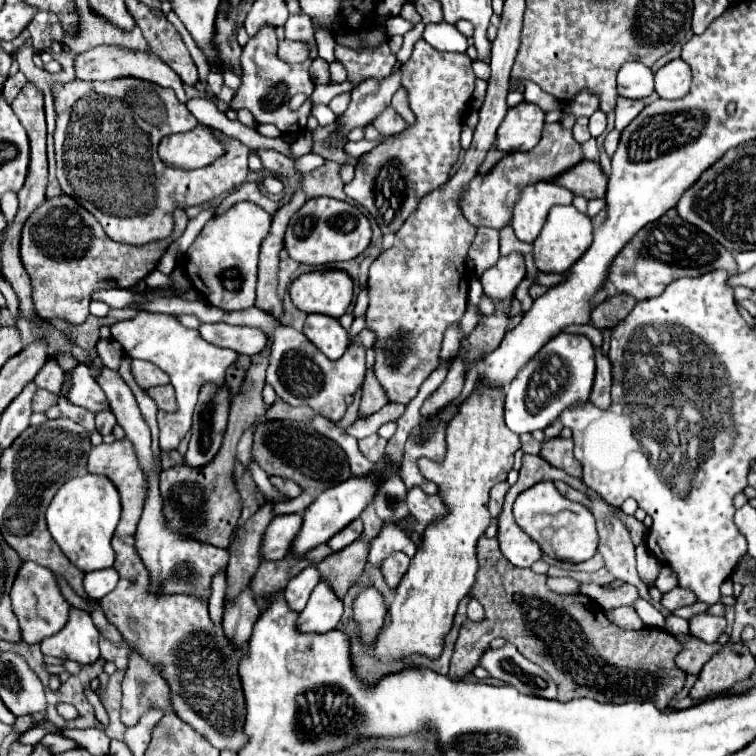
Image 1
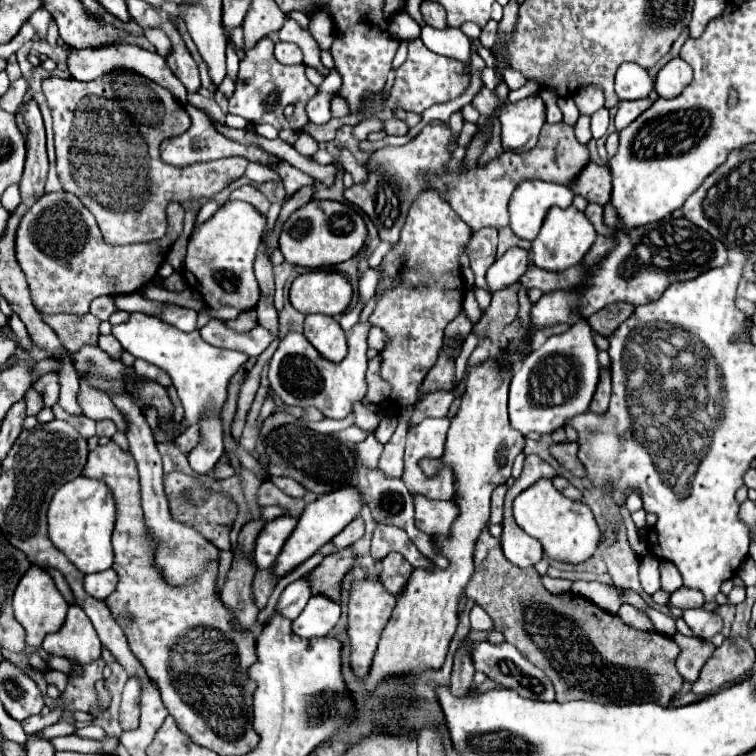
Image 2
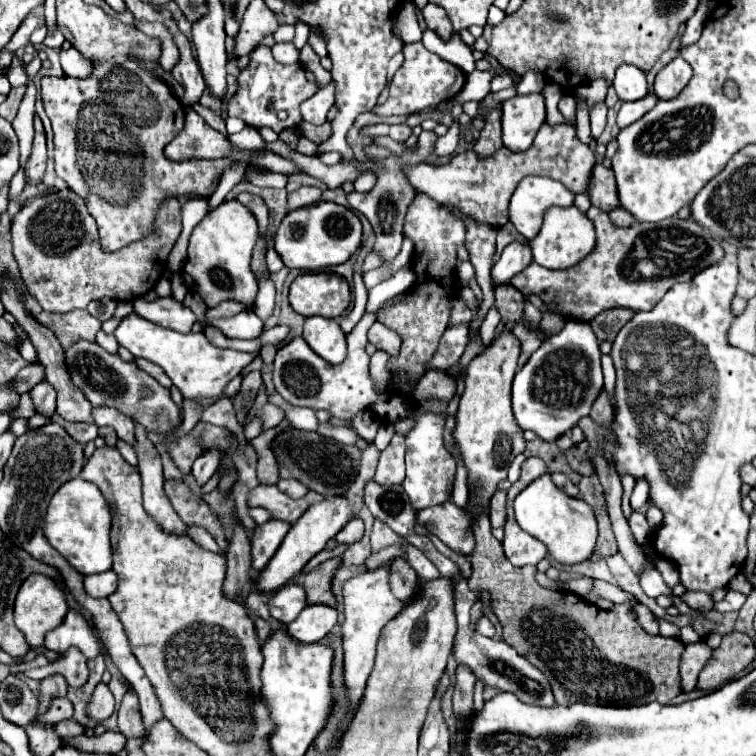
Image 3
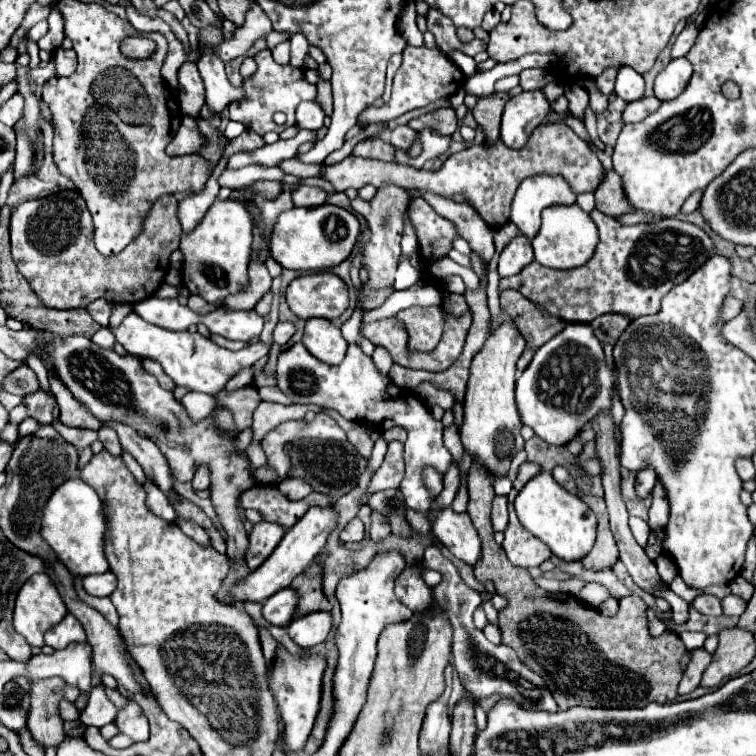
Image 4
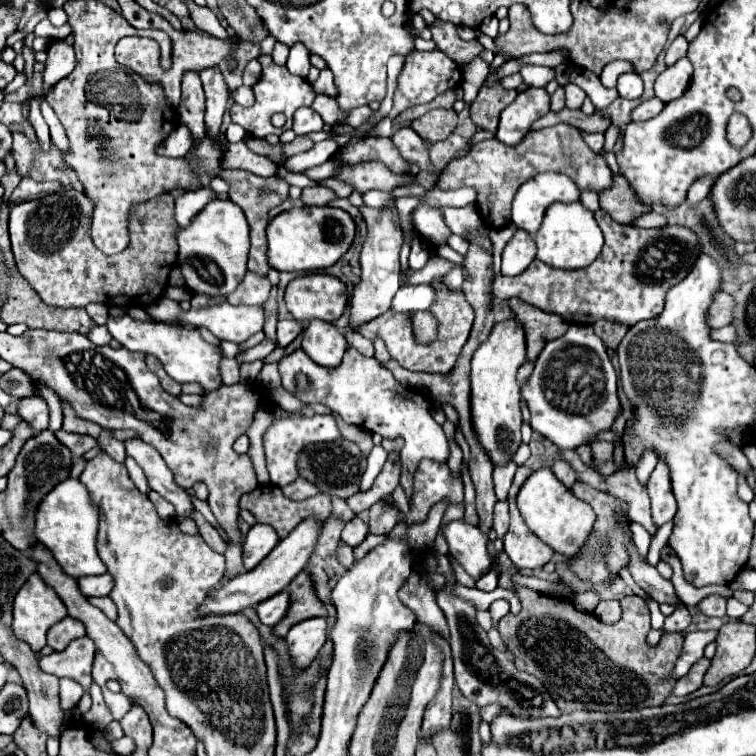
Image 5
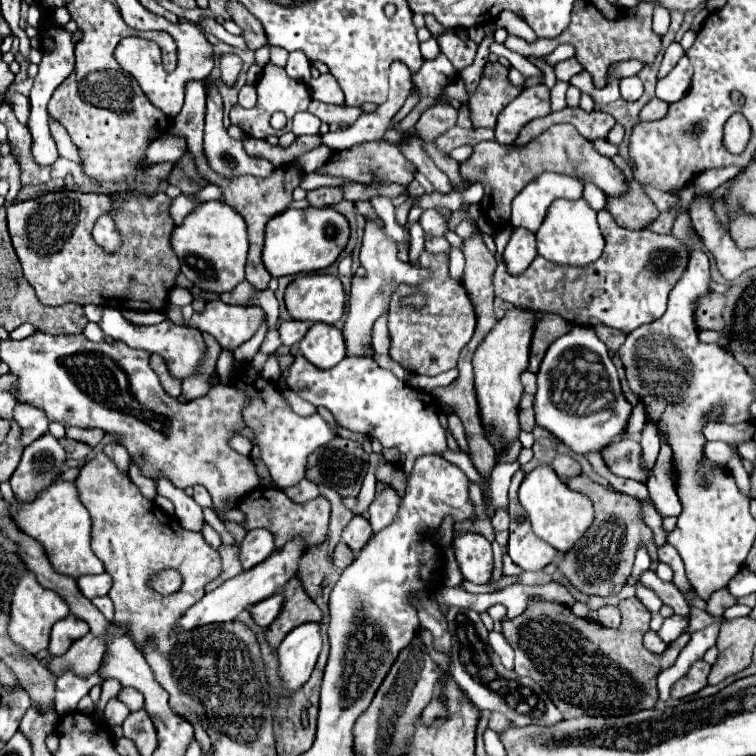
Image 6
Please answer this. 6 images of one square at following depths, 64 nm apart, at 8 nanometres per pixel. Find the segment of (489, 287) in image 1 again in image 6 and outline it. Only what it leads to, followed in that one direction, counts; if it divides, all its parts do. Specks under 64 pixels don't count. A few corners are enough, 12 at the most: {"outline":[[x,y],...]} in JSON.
{"outline":[[514,228],[504,250],[508,272],[536,258],[536,236]]}

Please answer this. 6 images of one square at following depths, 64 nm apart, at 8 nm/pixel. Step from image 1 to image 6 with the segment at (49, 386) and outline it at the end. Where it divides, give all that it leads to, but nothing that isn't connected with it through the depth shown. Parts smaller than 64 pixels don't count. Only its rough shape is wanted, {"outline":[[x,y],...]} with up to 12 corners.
{"outline":[[16,404],[14,420],[22,428],[22,446],[48,432],[38,408]]}

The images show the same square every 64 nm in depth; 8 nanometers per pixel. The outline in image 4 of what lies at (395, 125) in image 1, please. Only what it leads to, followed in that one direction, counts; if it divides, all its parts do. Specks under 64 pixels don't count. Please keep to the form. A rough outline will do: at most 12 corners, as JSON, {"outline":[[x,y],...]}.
{"outline":[[410,126],[392,130],[390,144],[408,152],[416,140]]}

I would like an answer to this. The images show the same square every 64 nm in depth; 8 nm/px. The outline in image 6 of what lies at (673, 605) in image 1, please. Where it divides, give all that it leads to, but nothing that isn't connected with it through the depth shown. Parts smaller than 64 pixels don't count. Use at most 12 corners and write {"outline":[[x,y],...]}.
{"outline":[[726,588],[708,600],[708,614],[718,618],[736,598]]}

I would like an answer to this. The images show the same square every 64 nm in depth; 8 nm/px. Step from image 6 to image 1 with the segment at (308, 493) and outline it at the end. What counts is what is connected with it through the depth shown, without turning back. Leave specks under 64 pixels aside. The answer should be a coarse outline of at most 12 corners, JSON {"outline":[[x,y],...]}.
{"outline":[[270,476],[280,494],[296,498],[302,494],[296,482],[288,478]]}

